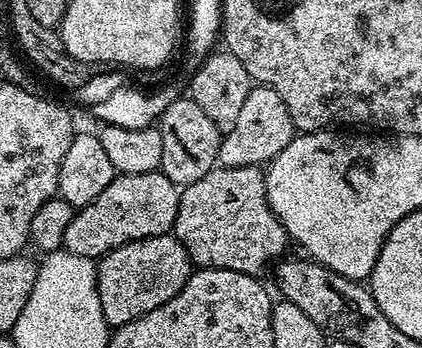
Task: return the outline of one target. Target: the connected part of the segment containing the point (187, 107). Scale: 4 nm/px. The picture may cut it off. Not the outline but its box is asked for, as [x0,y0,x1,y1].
[158,97,221,187]

